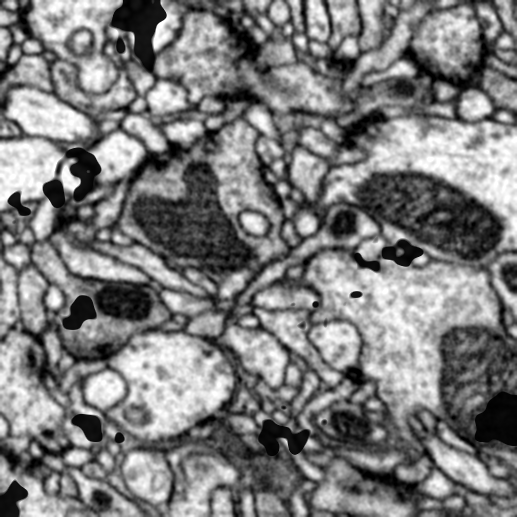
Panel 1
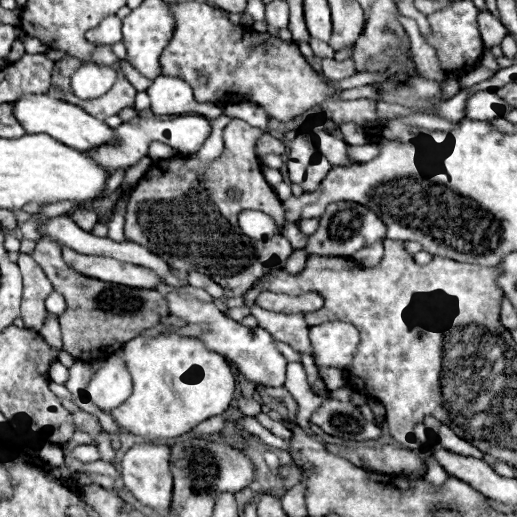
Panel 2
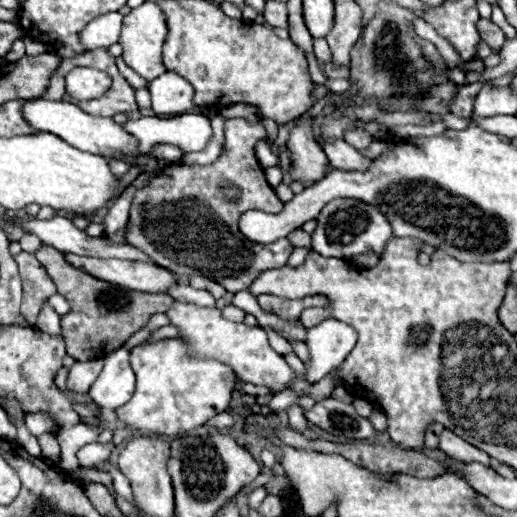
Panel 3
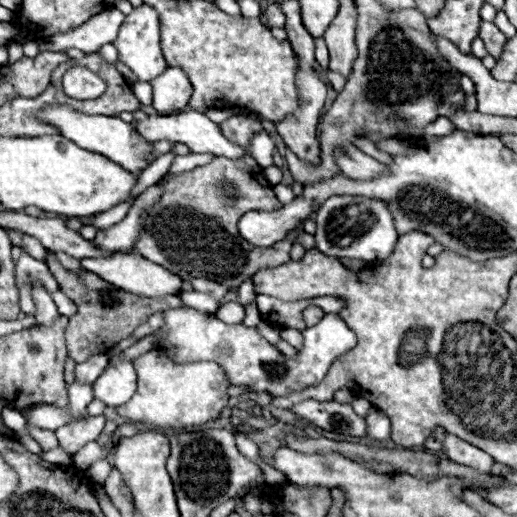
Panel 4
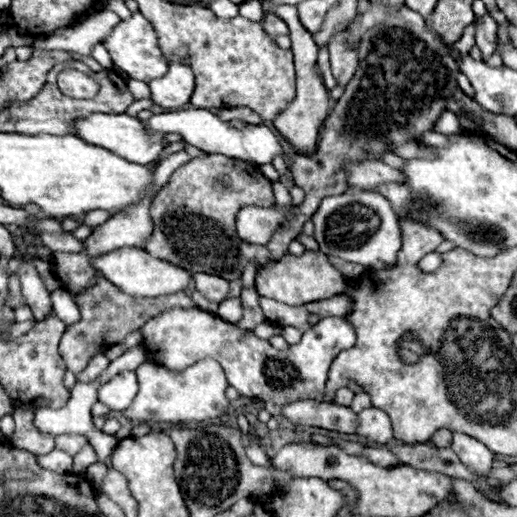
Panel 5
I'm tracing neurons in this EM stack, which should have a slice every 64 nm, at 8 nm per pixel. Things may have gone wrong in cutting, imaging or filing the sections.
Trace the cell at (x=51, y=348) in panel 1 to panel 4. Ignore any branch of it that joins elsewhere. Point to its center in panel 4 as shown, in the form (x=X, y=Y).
(x=46, y=311)

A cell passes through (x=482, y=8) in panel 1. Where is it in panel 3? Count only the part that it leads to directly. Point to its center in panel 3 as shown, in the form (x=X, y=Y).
(x=492, y=35)

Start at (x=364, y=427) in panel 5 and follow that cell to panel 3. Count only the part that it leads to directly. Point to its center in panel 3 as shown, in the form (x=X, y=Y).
(x=380, y=422)

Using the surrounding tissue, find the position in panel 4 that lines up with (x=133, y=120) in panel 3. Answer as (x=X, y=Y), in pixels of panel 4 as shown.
(x=133, y=120)

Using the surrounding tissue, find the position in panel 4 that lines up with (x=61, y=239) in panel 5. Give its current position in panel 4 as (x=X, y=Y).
(x=59, y=240)

